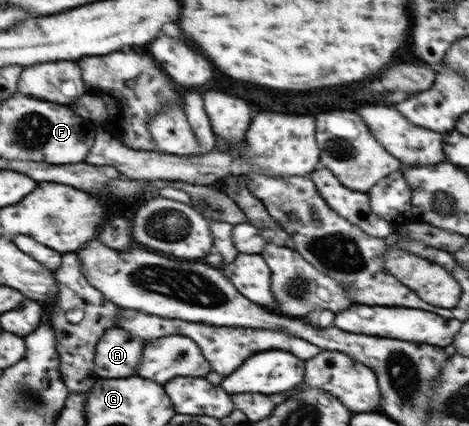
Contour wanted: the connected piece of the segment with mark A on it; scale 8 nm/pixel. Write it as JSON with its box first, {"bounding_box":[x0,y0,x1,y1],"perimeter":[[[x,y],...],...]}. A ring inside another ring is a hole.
{"bounding_box":[94,327,150,379],"perimeter":[[[121,327],[108,329],[97,344],[94,373],[110,379],[138,376],[142,349],[150,343],[132,337]]]}

